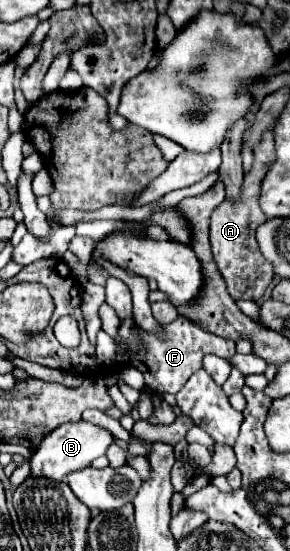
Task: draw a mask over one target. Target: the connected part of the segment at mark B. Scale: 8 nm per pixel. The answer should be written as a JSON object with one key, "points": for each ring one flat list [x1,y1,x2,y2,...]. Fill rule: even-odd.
{"points":[[80,419,78,423,64,423,52,433,48,433,42,440,40,447,36,449,35,466,31,469,33,477,48,477,54,481,62,481,70,471,88,467,96,457,102,457,106,449,114,443,114,437,108,429,88,423]]}

